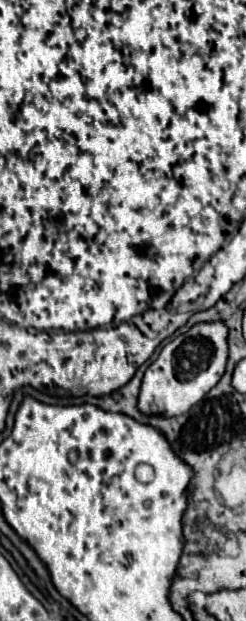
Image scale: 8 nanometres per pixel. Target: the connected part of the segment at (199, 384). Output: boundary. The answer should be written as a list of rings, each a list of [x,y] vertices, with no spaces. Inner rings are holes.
[[[200,322],[194,324],[186,334],[180,334],[172,342],[168,342],[144,372],[138,408],[144,414],[180,416],[188,412],[196,402],[200,402],[204,394],[220,382],[226,370],[228,332],[230,328],[226,326],[226,322]]]

